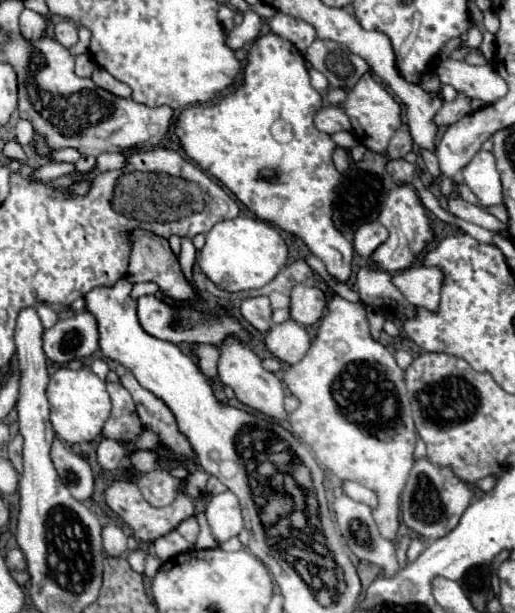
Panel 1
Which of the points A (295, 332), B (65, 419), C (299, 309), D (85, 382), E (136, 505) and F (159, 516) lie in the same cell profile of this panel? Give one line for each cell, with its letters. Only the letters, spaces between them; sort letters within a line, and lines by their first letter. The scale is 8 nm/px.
A
B D
C
E F

